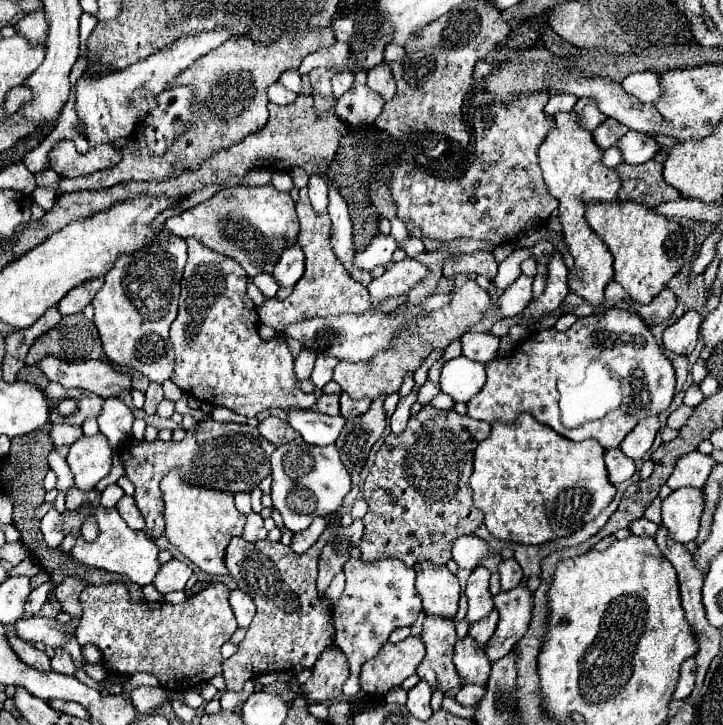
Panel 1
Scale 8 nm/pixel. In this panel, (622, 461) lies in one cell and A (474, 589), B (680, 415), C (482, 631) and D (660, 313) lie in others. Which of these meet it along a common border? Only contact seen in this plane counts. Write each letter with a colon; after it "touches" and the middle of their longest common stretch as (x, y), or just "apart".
A: apart
B: apart
C: apart
D: apart

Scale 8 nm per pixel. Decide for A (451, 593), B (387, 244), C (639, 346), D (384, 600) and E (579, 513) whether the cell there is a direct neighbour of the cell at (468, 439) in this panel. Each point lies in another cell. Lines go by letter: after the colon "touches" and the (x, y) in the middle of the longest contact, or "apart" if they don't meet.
A: touches (429, 562)
B: apart
C: touches (479, 419)
D: touches (385, 559)
E: touches (470, 476)

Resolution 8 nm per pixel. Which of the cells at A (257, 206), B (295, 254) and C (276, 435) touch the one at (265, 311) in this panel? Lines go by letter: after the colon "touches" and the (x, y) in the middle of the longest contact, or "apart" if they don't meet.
A: touches (298, 221)
B: touches (304, 263)
C: apart

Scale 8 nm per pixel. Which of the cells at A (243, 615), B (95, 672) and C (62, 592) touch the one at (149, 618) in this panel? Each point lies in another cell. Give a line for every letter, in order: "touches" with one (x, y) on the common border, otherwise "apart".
A: touches (232, 610)
B: touches (105, 669)
C: touches (80, 601)

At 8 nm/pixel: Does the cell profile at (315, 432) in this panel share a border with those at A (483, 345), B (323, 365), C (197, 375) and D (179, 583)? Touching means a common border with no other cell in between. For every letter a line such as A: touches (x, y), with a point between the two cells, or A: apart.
A: apart
B: apart
C: touches (297, 407)
D: apart

